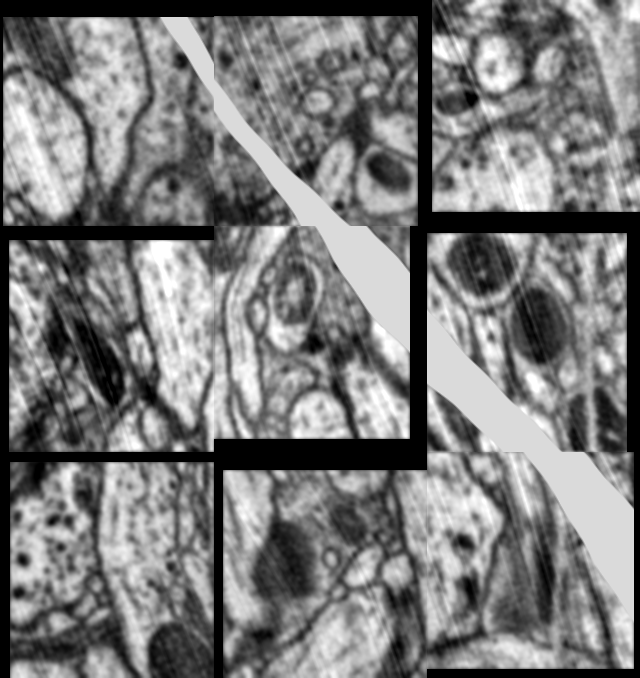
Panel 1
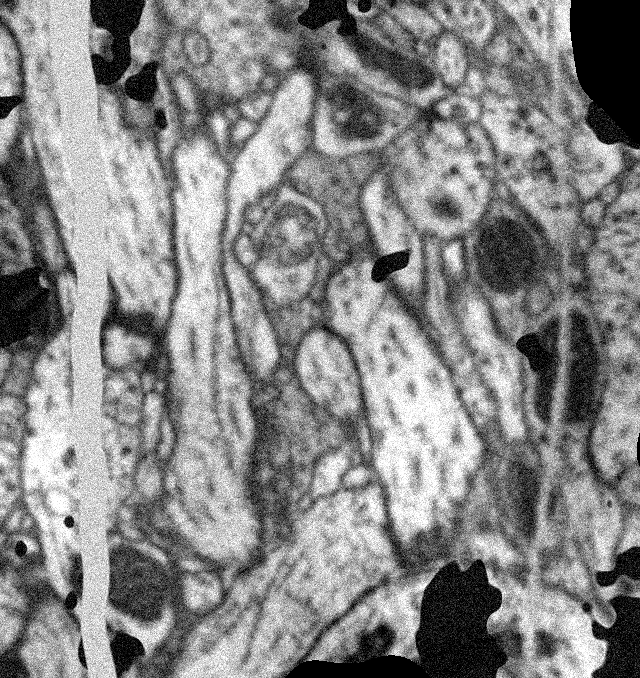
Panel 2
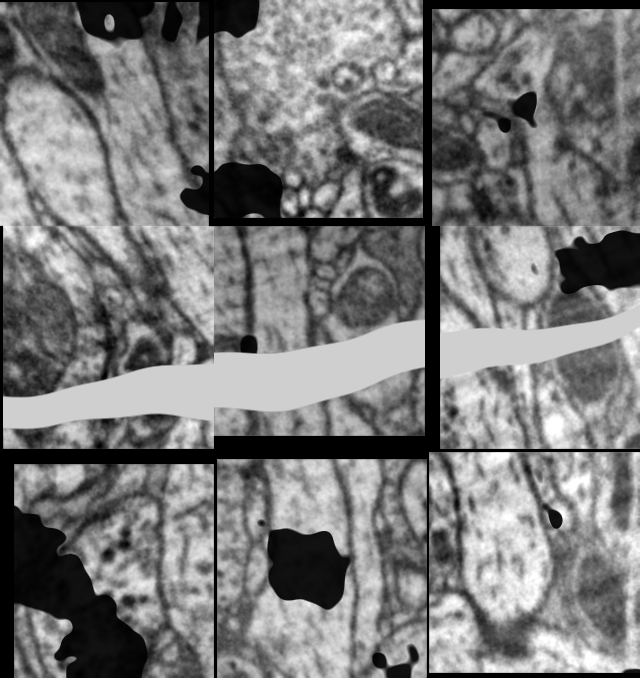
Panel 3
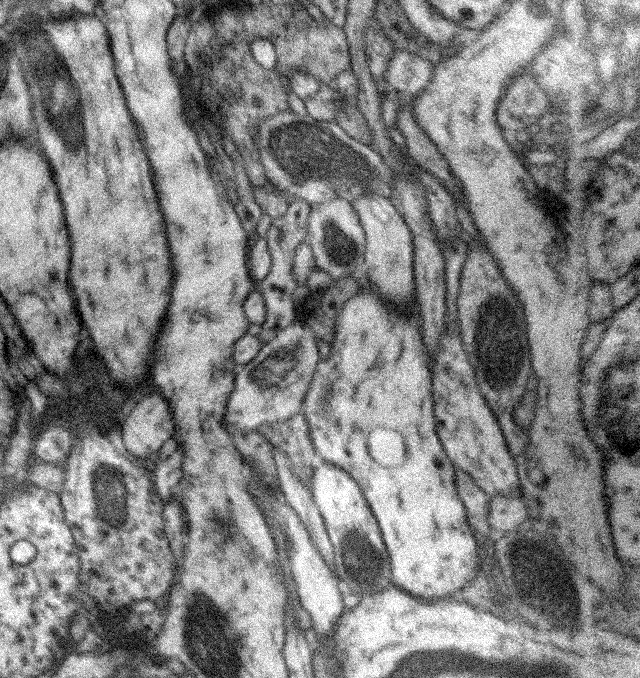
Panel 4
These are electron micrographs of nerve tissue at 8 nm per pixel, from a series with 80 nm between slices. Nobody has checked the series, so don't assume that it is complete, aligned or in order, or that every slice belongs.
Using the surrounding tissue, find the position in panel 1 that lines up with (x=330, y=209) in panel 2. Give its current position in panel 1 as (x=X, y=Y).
(x=328, y=270)

